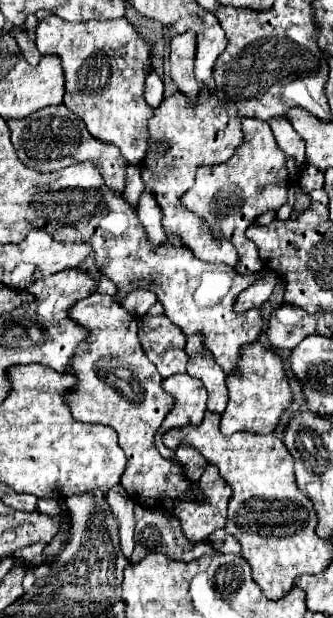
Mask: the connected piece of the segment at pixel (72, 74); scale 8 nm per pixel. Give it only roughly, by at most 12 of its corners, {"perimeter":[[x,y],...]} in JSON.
{"perimeter":[[127,18],[37,24],[63,104],[141,164],[149,44]]}

